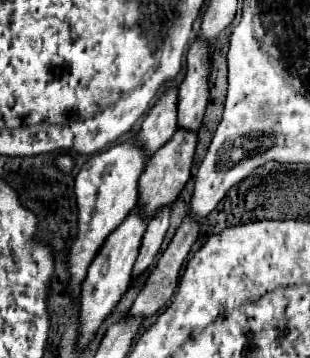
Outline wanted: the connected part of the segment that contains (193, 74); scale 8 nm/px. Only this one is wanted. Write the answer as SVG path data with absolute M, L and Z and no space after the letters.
M197 38L189 48L187 76L179 88L177 126L181 130L197 132L201 128L205 106L209 102L209 74L209 46L205 46L205 42Z

